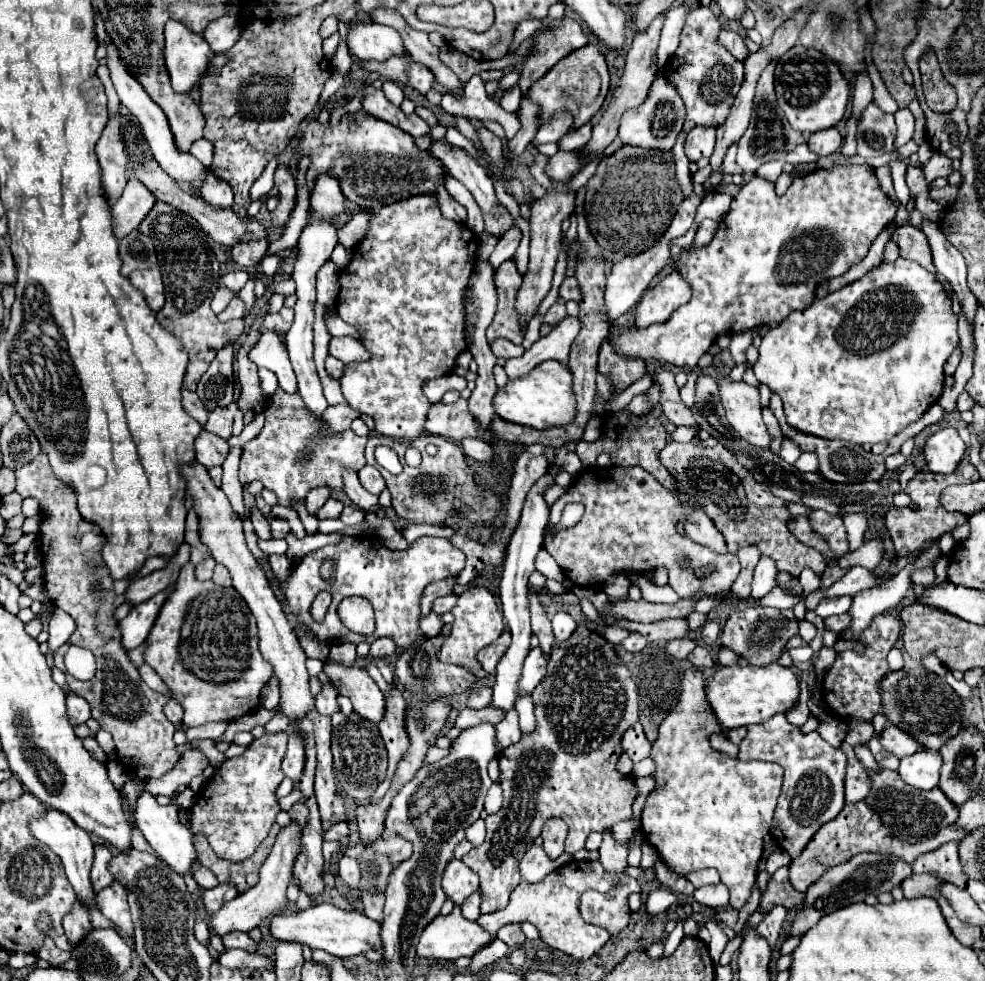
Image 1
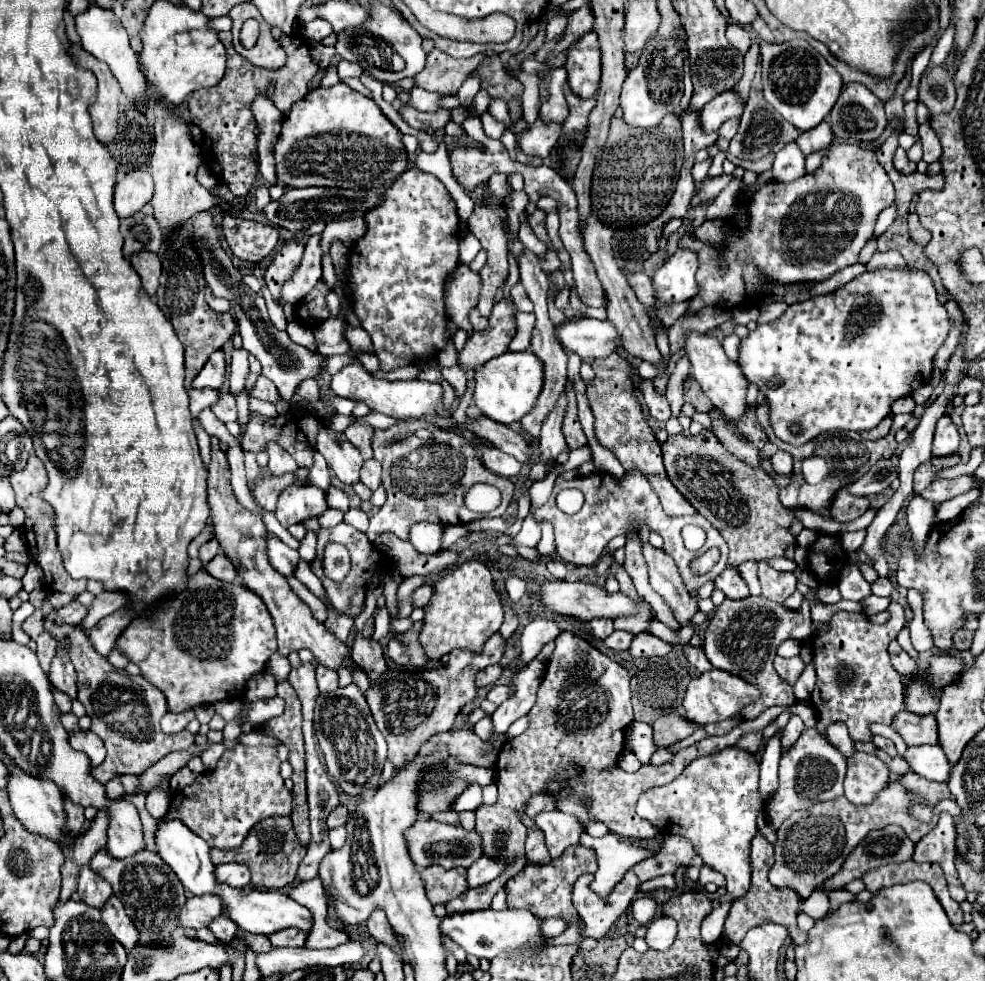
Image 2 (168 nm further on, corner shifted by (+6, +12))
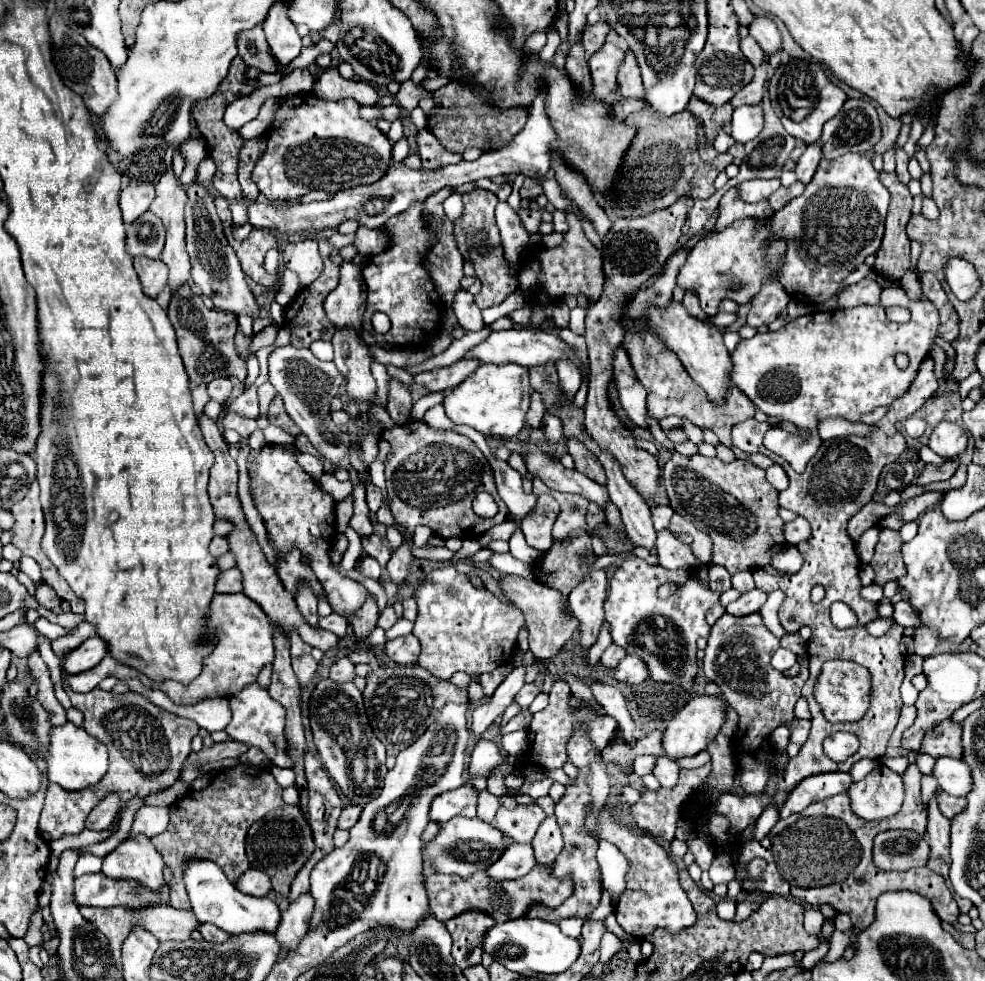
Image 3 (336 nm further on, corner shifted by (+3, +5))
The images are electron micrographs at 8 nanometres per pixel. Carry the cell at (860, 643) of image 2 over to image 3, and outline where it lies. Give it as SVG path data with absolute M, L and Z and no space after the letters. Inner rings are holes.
M927 357L923 363L921 363L921 369L913 381L913 385L909 387L909 393L905 393L905 397L897 399L891 407L889 407L889 413L881 419L881 425L875 427L875 431L869 435L869 437L855 437L855 435L849 435L849 437L843 437L843 439L831 439L831 441L825 441L817 455L809 461L807 465L807 471L803 475L797 475L789 463L785 463L779 455L771 453L769 449L763 447L763 435L771 428L768 422L757 421L757 419L747 419L743 423L737 423L733 427L733 445L739 447L741 451L747 451L747 453L765 453L767 457L771 457L775 463L783 463L783 467L787 469L787 475L789 475L789 487L785 491L779 493L779 505L783 509L789 509L789 511L797 511L797 515L803 515L809 525L811 525L811 537L809 541L805 543L799 543L797 549L799 553L803 555L805 563L803 567L793 573L793 575L771 575L764 569L755 569L752 572L755 585L759 589L763 589L765 593L769 591L775 591L775 589L781 589L787 599L781 603L779 607L779 621L781 625L785 627L785 631L795 631L797 629L797 623L799 627L801 625L809 625L811 627L811 641L807 643L807 653L809 653L809 663L811 663L811 675L807 679L807 683L803 685L803 697L809 701L809 709L811 709L811 721L813 721L813 727L811 727L811 735L807 739L807 743L801 747L799 755L795 759L789 761L785 773L783 773L783 779L779 779L777 783L775 781L769 781L767 783L767 797L759 797L759 795L749 795L745 799L739 799L739 797L733 797L731 793L723 793L719 795L719 799L713 803L713 809L717 809L717 813L725 813L725 817L729 817L729 821L733 821L733 833L741 835L741 831L753 823L755 819L759 819L759 815L763 813L763 809L769 805L769 801L775 797L775 803L777 807L783 805L789 789L793 789L793 785L797 785L797 781L813 775L813 773L821 773L821 771L849 771L851 765L863 757L871 757L871 759L879 759L885 755L885 749L887 749L887 743L891 739L891 733L899 721L899 713L901 713L901 707L903 707L903 701L901 701L901 695L899 695L899 687L903 683L903 663L905 663L905 657L899 653L899 641L903 637L903 627L901 625L893 625L883 637L871 637L863 625L871 619L877 617L875 613L875 605L869 603L869 601L861 601L859 597L859 557L855 553L855 543L853 539L847 535L847 521L865 505L871 501L873 493L875 493L875 487L877 487L877 479L883 471L883 467L887 463L893 463L899 459L899 455L907 449L907 441L905 437L901 435L901 431L895 429L895 421L901 421L905 417L911 417L929 397L935 395L939 387L939 381L935 379L933 375L933 359ZM815 585L823 585L825 587L825 597L821 603L813 603L809 599L809 591L815 587ZM833 601L843 601L847 603L859 617L859 627L853 627L853 629L837 629L833 623L831 623L831 617L829 617L829 607ZM829 659L849 659L849 661L855 661L863 667L869 669L871 673L871 707L867 709L865 717L855 721L853 723L845 722L833 724L829 723L821 711L821 707L817 705L815 701L815 683L817 683L817 677L821 673L821 667L825 661ZM837 731L846 731L855 733L861 747L855 755L851 755L847 761L843 763L835 763L833 759L829 759L823 751L823 739L831 733L837 733Z

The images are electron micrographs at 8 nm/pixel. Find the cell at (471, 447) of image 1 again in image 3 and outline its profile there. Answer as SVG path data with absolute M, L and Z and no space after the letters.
M491 457L489 461L495 471L495 483L497 483L497 491L499 491L501 499L505 501L505 505L509 507L509 511L513 513L515 519L523 519L533 509L537 497L523 493L523 489L521 489L523 477L519 471L515 471L505 461L499 461L495 457Z

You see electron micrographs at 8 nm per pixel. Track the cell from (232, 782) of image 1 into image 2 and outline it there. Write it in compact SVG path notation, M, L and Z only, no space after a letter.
M238 744L222 754L216 770L200 774L192 786L180 790L180 796L174 792L172 806L164 820L178 818L212 848L238 848L250 828L262 818L290 816L292 794L286 790L278 768L280 760L274 746L246 748Z

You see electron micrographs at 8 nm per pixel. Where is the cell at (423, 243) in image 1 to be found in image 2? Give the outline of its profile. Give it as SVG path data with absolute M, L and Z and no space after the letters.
M414 166L414 168L408 168L406 172L402 172L394 180L394 184L386 190L384 204L366 214L366 224L368 224L368 232L350 248L350 284L352 284L352 294L354 294L354 304L352 304L354 306L354 314L360 318L362 328L370 334L374 350L376 350L376 356L380 360L380 368L384 372L390 372L394 368L408 366L408 364L414 364L414 362L432 362L438 356L438 352L444 348L446 336L448 336L442 296L444 296L446 272L452 272L454 266L458 266L458 214L456 214L456 202L452 200L452 196L446 190L446 186L434 174L426 174L426 172L422 172L422 170L418 170Z

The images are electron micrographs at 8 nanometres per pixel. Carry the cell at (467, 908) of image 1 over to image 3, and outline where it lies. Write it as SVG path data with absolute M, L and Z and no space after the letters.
M513 843L505 849L505 853L487 869L487 875L495 881L521 879L535 867L535 857L531 845Z

